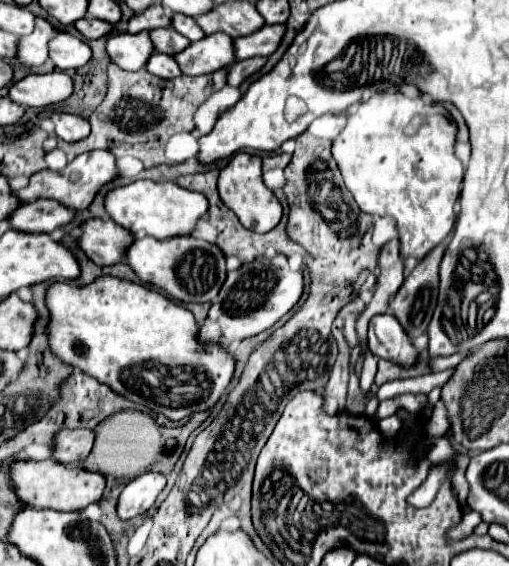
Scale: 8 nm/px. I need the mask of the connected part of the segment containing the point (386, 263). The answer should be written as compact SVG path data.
M393 239L383 247L383 251L379 255L379 267L381 267L381 275L377 279L375 295L373 295L371 303L365 307L365 311L361 313L359 321L357 321L357 334L362 351L355 367L358 378L361 375L363 359L367 349L367 323L371 321L373 315L379 315L379 313L387 311L389 301L395 297L397 289L401 287L401 281L405 281L405 273L403 273L405 265L403 265L403 257L399 255L399 239Z

